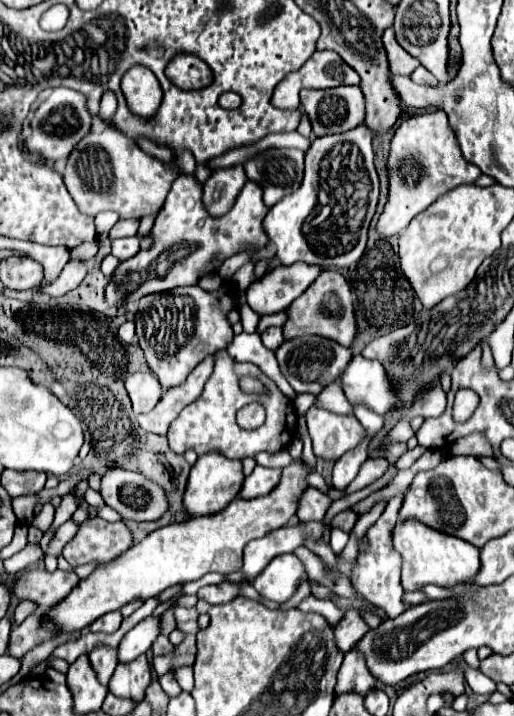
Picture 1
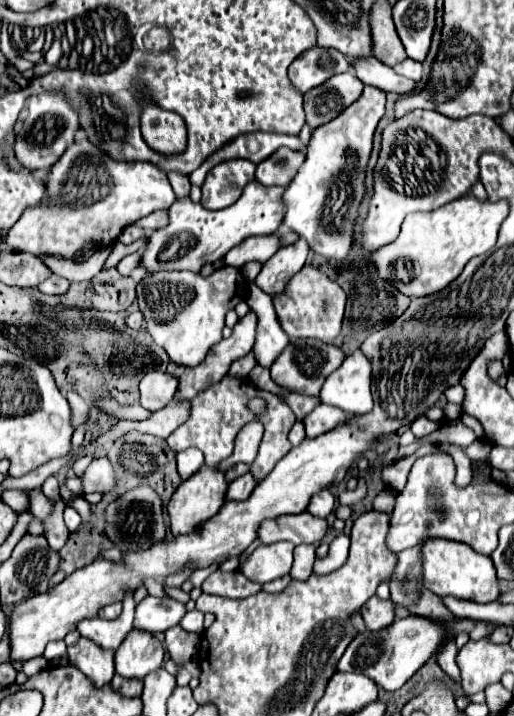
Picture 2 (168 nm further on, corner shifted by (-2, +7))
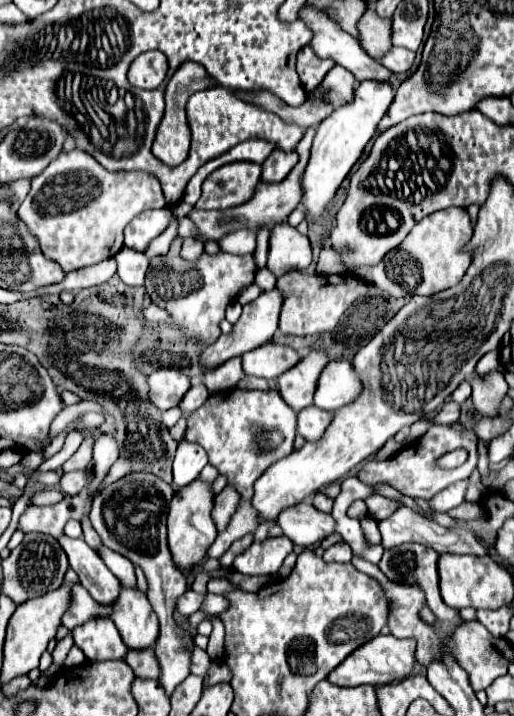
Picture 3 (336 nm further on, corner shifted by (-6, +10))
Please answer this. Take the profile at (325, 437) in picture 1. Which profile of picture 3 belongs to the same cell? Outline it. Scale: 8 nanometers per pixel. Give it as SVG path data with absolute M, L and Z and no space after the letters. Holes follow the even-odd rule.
M317 406L303 408L297 414L297 432L305 440L317 440L331 424L331 418L333 418L333 412L327 412L323 408L317 408Z

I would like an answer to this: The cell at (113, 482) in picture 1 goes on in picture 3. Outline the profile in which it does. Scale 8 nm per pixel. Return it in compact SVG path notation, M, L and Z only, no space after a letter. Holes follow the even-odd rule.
M87 468L63 474L63 478L61 478L61 490L63 490L63 494L73 496L73 494L81 492L87 486L89 478L91 478L91 472L87 472Z

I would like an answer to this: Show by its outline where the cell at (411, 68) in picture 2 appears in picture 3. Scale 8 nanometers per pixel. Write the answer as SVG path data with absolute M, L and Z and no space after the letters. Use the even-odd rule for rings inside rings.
M391 48L391 52L387 52L385 58L381 58L381 62L391 72L409 72L415 64L415 52L407 48Z

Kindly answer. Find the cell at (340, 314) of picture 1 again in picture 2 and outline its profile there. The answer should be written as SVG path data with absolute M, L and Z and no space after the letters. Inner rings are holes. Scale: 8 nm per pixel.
M305 265L297 275L289 279L287 291L283 291L283 295L277 297L273 295L279 325L289 337L313 337L325 343L333 341L341 331L345 301L347 301L345 291L333 279L329 279L319 269L309 265Z

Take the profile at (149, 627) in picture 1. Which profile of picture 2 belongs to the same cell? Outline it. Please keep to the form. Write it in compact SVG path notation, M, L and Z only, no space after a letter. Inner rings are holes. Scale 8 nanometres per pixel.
M147 595L141 603L137 603L135 609L135 627L149 631L153 635L163 633L185 617L187 609L183 603L171 599L171 597L151 597Z

